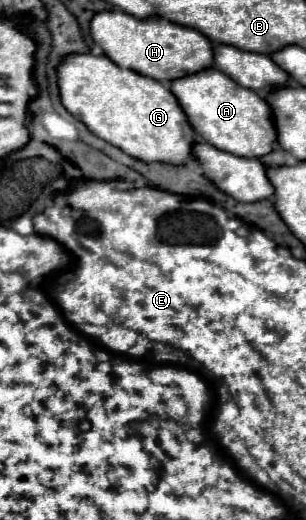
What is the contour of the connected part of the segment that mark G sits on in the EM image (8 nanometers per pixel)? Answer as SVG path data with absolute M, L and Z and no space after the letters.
M90 52L64 56L56 68L56 80L58 80L58 92L60 92L62 106L72 116L76 116L80 122L84 122L94 136L110 142L112 146L120 148L132 158L138 158L144 162L182 164L190 160L190 144L194 144L194 132L178 100L174 98L174 94L170 92L166 84L152 80L148 76L142 76L134 70L118 68L118 64L114 64L108 56L94 56Z

